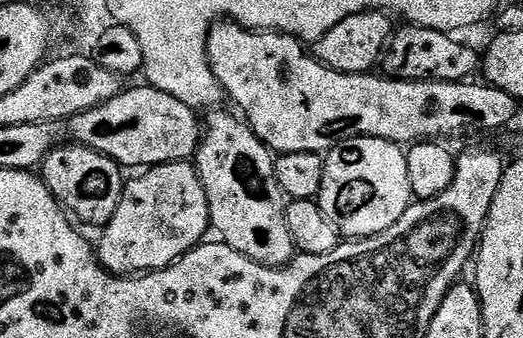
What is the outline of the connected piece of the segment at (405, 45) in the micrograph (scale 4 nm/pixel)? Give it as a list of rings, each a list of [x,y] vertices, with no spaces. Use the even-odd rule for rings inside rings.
[[[402,25],[395,30],[380,67],[387,76],[432,83],[461,83],[477,76],[480,55],[470,47],[457,43],[453,34],[436,29]],[[386,70],[386,71],[385,71]],[[475,74],[475,75],[474,75]]]

